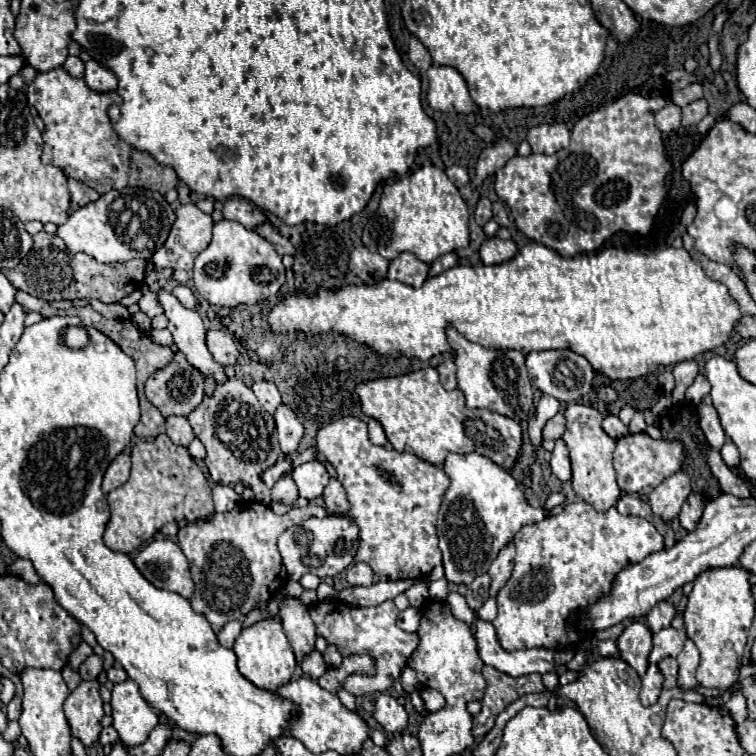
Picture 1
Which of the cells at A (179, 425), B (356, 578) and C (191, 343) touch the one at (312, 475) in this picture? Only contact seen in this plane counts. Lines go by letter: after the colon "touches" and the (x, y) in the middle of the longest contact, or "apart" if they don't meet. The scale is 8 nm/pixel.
A: apart
B: apart
C: apart

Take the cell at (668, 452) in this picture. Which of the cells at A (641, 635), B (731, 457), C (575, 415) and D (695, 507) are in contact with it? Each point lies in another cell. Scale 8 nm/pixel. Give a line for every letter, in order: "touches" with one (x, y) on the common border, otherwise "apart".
A: apart
B: apart
C: touches (614, 468)
D: apart

